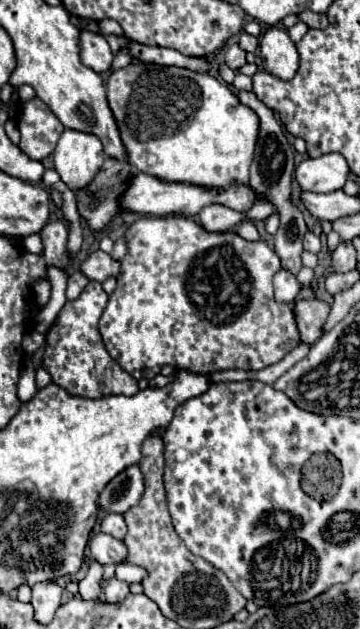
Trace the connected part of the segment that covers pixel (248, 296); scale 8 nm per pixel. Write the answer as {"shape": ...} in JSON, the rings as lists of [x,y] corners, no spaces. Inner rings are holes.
{"shape":[[[141,216],[129,226],[129,230],[125,232],[125,240],[127,240],[127,256],[121,260],[121,274],[117,276],[117,288],[109,296],[109,304],[99,320],[99,332],[101,332],[103,344],[107,352],[111,354],[111,358],[133,378],[151,380],[153,376],[159,374],[159,370],[165,364],[171,364],[177,370],[187,370],[191,374],[211,374],[217,370],[231,370],[231,368],[263,370],[271,364],[277,364],[285,354],[289,354],[301,342],[293,308],[289,304],[279,304],[273,298],[271,278],[277,272],[277,254],[273,248],[267,246],[267,242],[263,240],[247,242],[235,232],[207,232],[201,224],[197,224],[191,218],[183,218],[183,216],[167,216],[167,218]]]}

